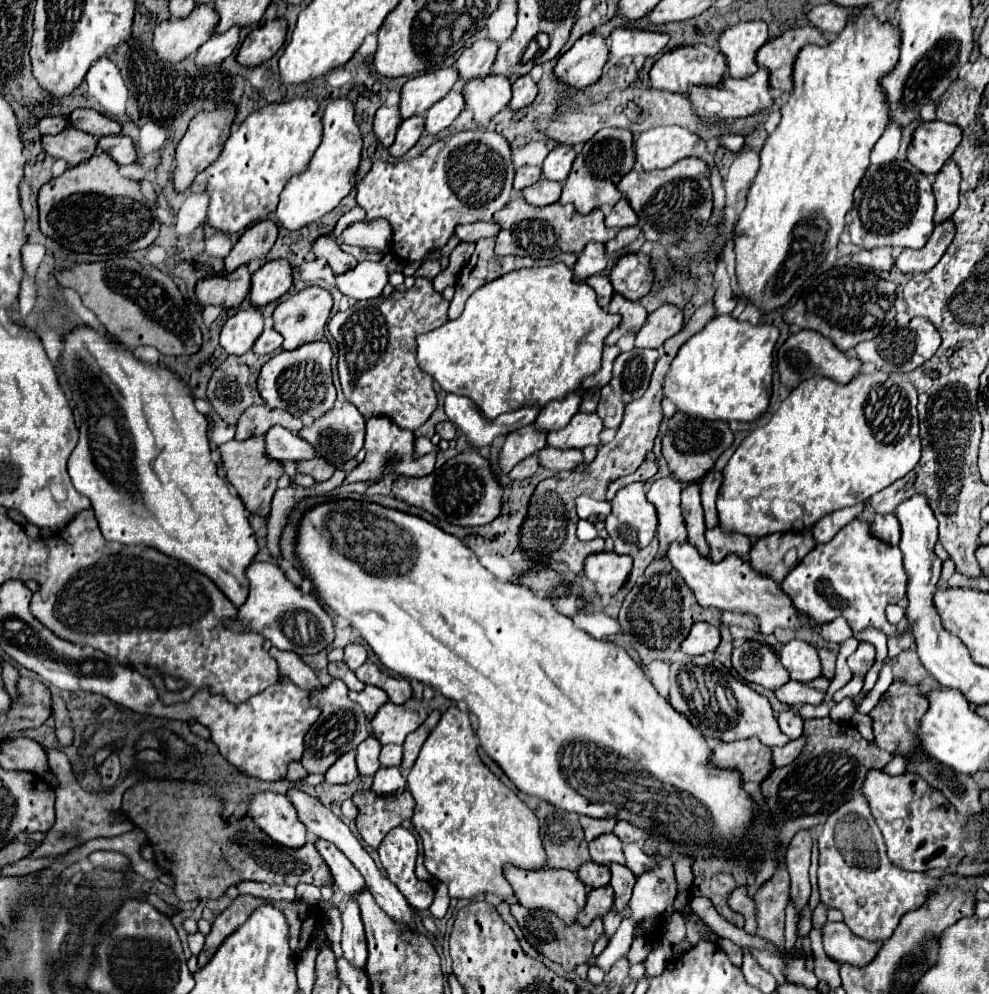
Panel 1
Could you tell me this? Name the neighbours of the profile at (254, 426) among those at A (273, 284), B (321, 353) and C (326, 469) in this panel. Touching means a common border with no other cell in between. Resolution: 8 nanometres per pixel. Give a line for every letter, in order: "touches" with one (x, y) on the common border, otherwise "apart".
A: apart
B: touches (283, 410)
C: apart

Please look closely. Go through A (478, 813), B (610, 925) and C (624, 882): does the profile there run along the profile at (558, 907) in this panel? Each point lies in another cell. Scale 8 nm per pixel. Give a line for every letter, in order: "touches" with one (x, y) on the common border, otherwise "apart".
A: touches (519, 868)
B: apart
C: apart

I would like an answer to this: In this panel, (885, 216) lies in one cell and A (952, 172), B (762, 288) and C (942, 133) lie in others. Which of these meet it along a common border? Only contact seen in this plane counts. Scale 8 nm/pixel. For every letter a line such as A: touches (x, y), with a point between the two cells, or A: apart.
A: touches (934, 201)
B: touches (857, 186)
C: touches (918, 168)

